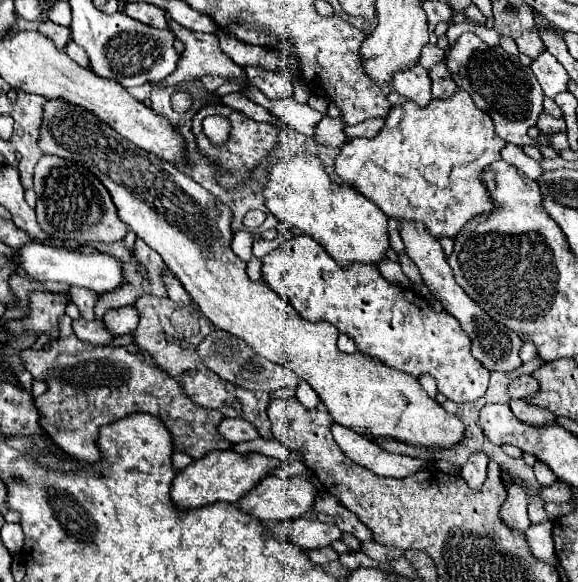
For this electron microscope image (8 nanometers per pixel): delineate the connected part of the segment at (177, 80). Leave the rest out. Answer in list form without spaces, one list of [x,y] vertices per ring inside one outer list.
[[[169,20],[169,26],[175,28],[175,32],[179,32],[179,40],[185,44],[185,52],[181,54],[181,60],[177,64],[177,70],[167,78],[163,80],[163,86],[179,86],[191,78],[201,78],[201,76],[221,76],[229,82],[237,82],[241,84],[241,92],[245,92],[249,88],[249,78],[245,74],[245,70],[241,66],[237,66],[227,54],[221,52],[219,48],[219,38],[217,34],[201,34],[201,32],[191,32],[179,24],[173,24],[175,20]]]

